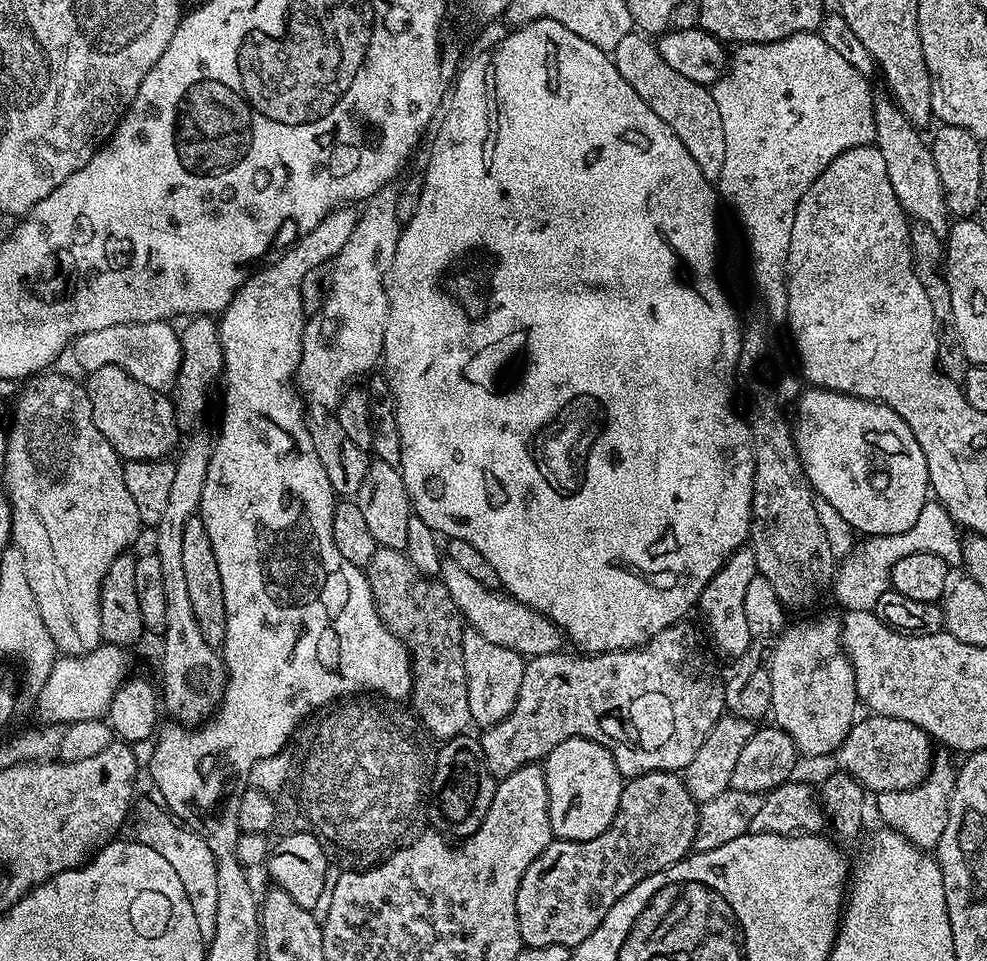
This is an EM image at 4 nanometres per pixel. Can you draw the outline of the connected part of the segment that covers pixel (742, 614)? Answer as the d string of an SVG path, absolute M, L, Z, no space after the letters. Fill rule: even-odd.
M738 551L720 567L714 578L710 578L710 582L706 582L700 595L698 613L704 619L703 635L712 639L718 655L725 656L731 662L739 662L754 639L746 623L746 589L750 587L750 582L754 582L757 574L752 551Z

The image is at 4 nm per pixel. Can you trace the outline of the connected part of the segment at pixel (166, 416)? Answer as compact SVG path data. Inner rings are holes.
M101 366L98 370L87 373L86 387L90 398L90 410L94 410L94 426L102 430L102 438L106 438L110 446L114 446L121 461L163 460L177 451L181 443L182 429L176 421L175 403L165 393L155 392L150 386L138 382L138 378L126 374L126 370L118 366Z

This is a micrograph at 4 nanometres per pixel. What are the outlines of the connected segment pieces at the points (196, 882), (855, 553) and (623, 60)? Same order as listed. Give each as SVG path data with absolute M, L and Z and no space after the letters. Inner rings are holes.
M153 800L135 801L130 813L131 819L136 819L135 839L158 850L158 854L162 854L162 858L170 862L171 868L178 873L182 882L182 890L186 890L186 898L190 898L194 919L198 921L198 930L205 942L210 942L214 938L218 922L218 866L214 854L201 833L189 830L181 821L175 819L167 808Z
M930 498L922 506L922 514L918 514L918 522L910 526L910 530L902 530L902 534L886 534L885 536L864 536L844 559L839 561L835 569L834 591L841 609L873 611L882 598L892 588L891 571L894 564L906 555L918 554L937 555L949 566L963 565L962 532L947 508L935 498Z
M636 30L621 38L610 55L618 74L634 86L638 98L642 98L642 102L646 102L646 106L650 106L650 110L654 110L654 114L658 114L658 118L678 134L678 142L690 150L690 158L694 158L704 177L713 182L719 181L722 165L726 163L726 134L722 130L722 114L718 114L711 87L690 82L686 74L678 74L678 70L666 66L660 57L659 47L647 35Z

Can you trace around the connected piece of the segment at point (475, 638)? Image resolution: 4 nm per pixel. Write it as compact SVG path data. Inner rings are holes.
M468 630L462 638L462 662L466 662L466 694L470 698L473 725L486 729L505 720L518 702L518 690L522 690L525 657Z

